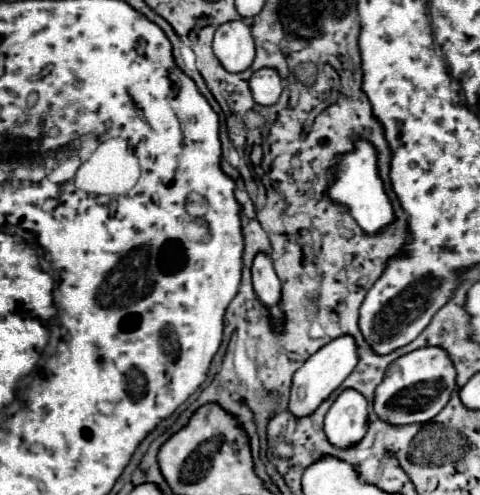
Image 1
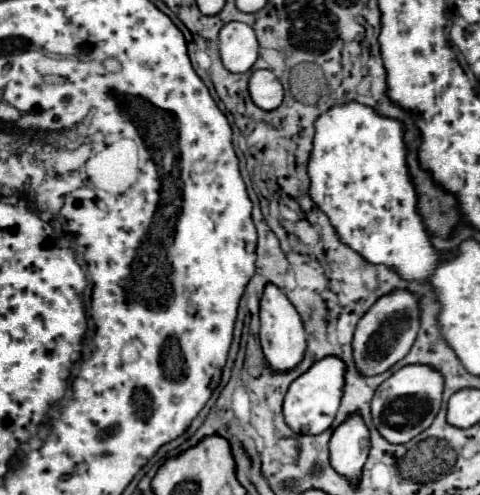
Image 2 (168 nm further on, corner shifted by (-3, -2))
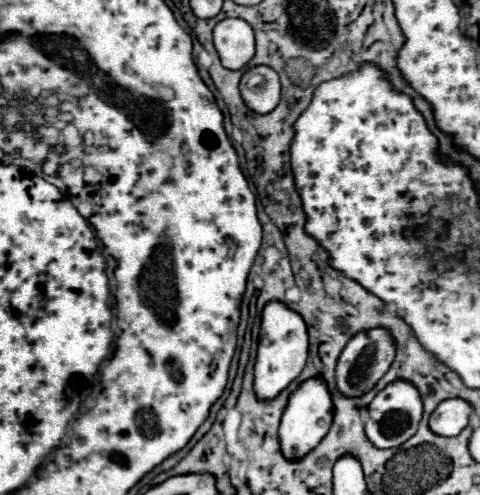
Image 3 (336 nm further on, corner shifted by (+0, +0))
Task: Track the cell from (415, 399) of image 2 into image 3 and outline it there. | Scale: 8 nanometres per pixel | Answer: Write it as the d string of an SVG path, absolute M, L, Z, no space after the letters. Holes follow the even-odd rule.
M399 378L387 384L369 404L369 420L365 424L365 434L377 448L397 448L417 432L421 416L423 416L421 392L411 382Z

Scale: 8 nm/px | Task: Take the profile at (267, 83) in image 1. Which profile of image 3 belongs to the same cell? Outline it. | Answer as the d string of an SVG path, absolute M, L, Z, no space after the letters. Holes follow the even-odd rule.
M269 66L249 68L241 78L241 96L257 114L267 114L279 104L279 90L279 74Z

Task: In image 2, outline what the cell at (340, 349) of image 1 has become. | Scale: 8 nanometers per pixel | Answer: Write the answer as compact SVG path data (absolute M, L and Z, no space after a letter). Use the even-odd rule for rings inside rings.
M326 356L314 362L306 374L302 374L290 384L290 390L284 398L284 418L286 418L286 424L296 434L322 434L324 430L332 426L336 410L340 406L340 398L342 398L344 370L346 366L340 358Z

